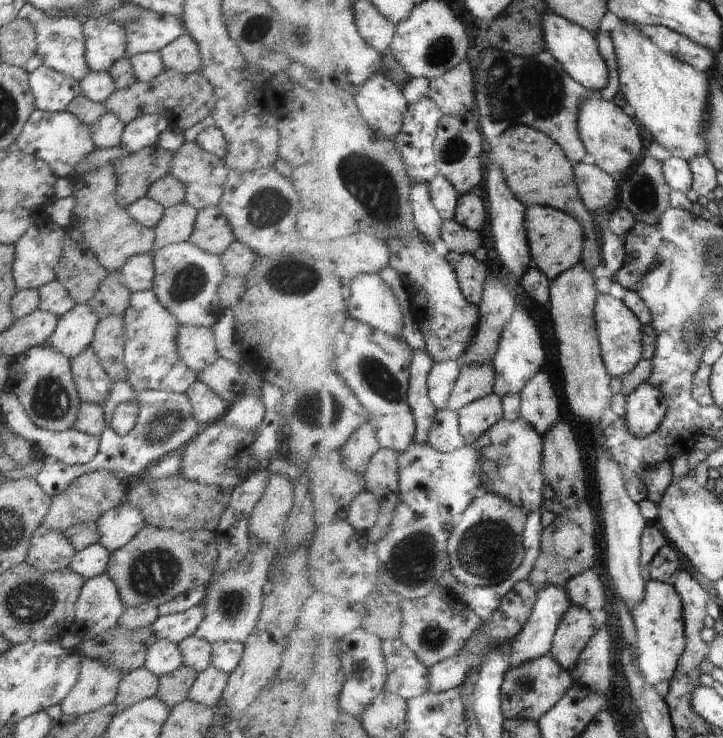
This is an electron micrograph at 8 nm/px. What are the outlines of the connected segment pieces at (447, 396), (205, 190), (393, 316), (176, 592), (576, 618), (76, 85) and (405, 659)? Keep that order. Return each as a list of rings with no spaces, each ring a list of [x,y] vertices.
[[[438,361],[429,377],[429,396],[438,409],[449,409],[464,368],[458,361]]]
[[[185,141],[172,156],[170,174],[185,186],[185,202],[196,209],[217,206],[225,189],[229,168],[223,159],[202,150],[197,142]]]
[[[360,274],[353,280],[349,314],[395,338],[406,328],[402,306],[380,274]]]
[[[145,524],[126,546],[111,552],[106,574],[118,589],[126,607],[159,607],[177,600],[186,591],[203,588],[212,578],[218,560],[214,531],[162,529]]]
[[[572,606],[557,631],[551,656],[562,668],[572,672],[598,632],[599,628],[590,611],[584,607]]]
[[[44,64],[29,74],[28,84],[36,109],[44,112],[66,111],[70,102],[82,93],[81,83]]]
[[[402,639],[384,640],[384,650],[389,663],[389,682],[387,692],[401,695],[406,701],[415,697],[422,697],[431,691],[431,669],[422,662],[416,651],[410,646],[406,646]]]

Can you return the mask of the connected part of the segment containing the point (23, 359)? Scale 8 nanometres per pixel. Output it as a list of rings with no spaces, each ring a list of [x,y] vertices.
[[[49,344],[29,348],[9,363],[5,393],[14,393],[30,420],[48,431],[73,428],[81,404],[72,376],[71,360]]]

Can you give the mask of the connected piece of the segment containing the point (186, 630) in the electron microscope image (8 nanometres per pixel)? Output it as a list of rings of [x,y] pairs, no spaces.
[[[200,604],[189,608],[186,612],[159,616],[150,626],[150,630],[159,639],[178,644],[181,640],[192,636],[202,620],[204,620],[204,607]]]

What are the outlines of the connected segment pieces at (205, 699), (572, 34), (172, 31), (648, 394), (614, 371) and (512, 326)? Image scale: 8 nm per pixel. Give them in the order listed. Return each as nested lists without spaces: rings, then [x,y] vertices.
[[[210,665],[198,673],[190,687],[188,700],[215,708],[227,685],[229,675]]]
[[[552,11],[545,18],[545,36],[547,49],[559,62],[562,62],[566,71],[578,83],[598,93],[610,84],[609,64],[606,64],[606,60],[598,48],[597,38],[590,30]]]
[[[144,9],[130,22],[118,22],[126,33],[126,57],[162,50],[167,44],[187,32],[176,16]]]
[[[648,382],[629,396],[626,420],[632,435],[648,437],[660,430],[668,412],[666,394]]]
[[[600,294],[597,301],[597,322],[605,362],[613,377],[623,378],[633,372],[645,359],[645,325],[623,302],[612,294]]]
[[[518,310],[505,326],[501,335],[501,342],[498,353],[492,360],[497,371],[497,384],[495,391],[503,396],[507,393],[522,393],[526,386],[542,373],[546,366],[546,350],[544,350],[544,340],[542,334],[536,326],[536,322],[526,314],[524,310]]]

